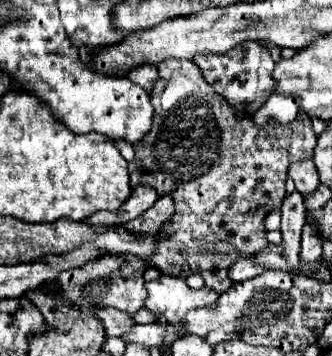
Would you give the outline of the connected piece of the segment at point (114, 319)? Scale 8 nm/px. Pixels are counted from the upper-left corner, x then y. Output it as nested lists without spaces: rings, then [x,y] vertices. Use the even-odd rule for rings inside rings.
[[[114,307],[96,309],[96,317],[100,317],[108,337],[120,337],[122,333],[126,333],[134,325],[134,321],[132,321],[132,317],[128,313],[118,311]]]

